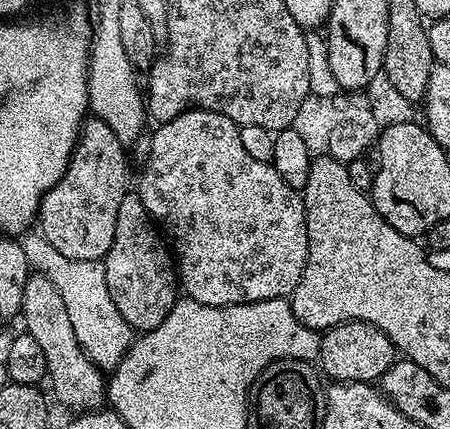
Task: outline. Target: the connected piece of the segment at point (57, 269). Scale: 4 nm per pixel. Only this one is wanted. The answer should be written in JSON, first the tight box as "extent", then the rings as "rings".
{"extent":[23,236,135,368],"rings":[[[28,236],[24,237],[23,243],[29,267],[34,273],[46,276],[55,284],[55,290],[63,298],[63,306],[67,306],[67,318],[71,318],[71,330],[75,330],[75,338],[79,338],[81,349],[92,358],[98,368],[116,368],[133,343],[135,332],[125,321],[123,314],[115,310],[115,302],[111,302],[111,294],[105,281],[104,263],[66,258],[65,255],[59,254],[59,250],[55,250],[55,246],[51,246],[51,242],[47,242],[44,236]]]}

